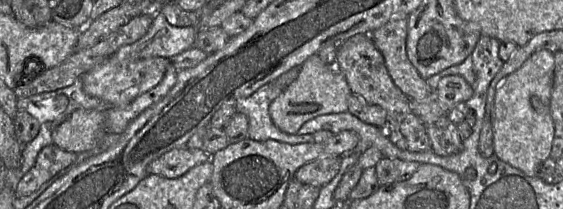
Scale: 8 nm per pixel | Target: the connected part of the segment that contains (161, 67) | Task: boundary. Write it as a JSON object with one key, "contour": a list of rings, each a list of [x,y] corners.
{"contour":[[[113,54],[81,76],[83,90],[86,94],[100,99],[108,108],[123,108],[139,95],[155,87],[170,64],[171,59],[164,57],[119,59]]]}

